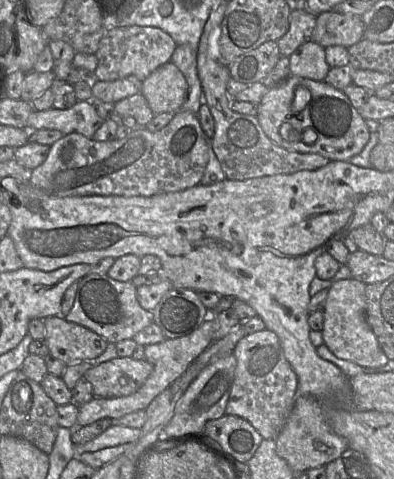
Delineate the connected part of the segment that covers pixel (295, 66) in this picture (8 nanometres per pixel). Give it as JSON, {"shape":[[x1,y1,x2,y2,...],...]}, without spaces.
{"shape":[[312,39,304,42,290,56,290,73,315,81,325,81,330,70,326,61,325,48]]}

